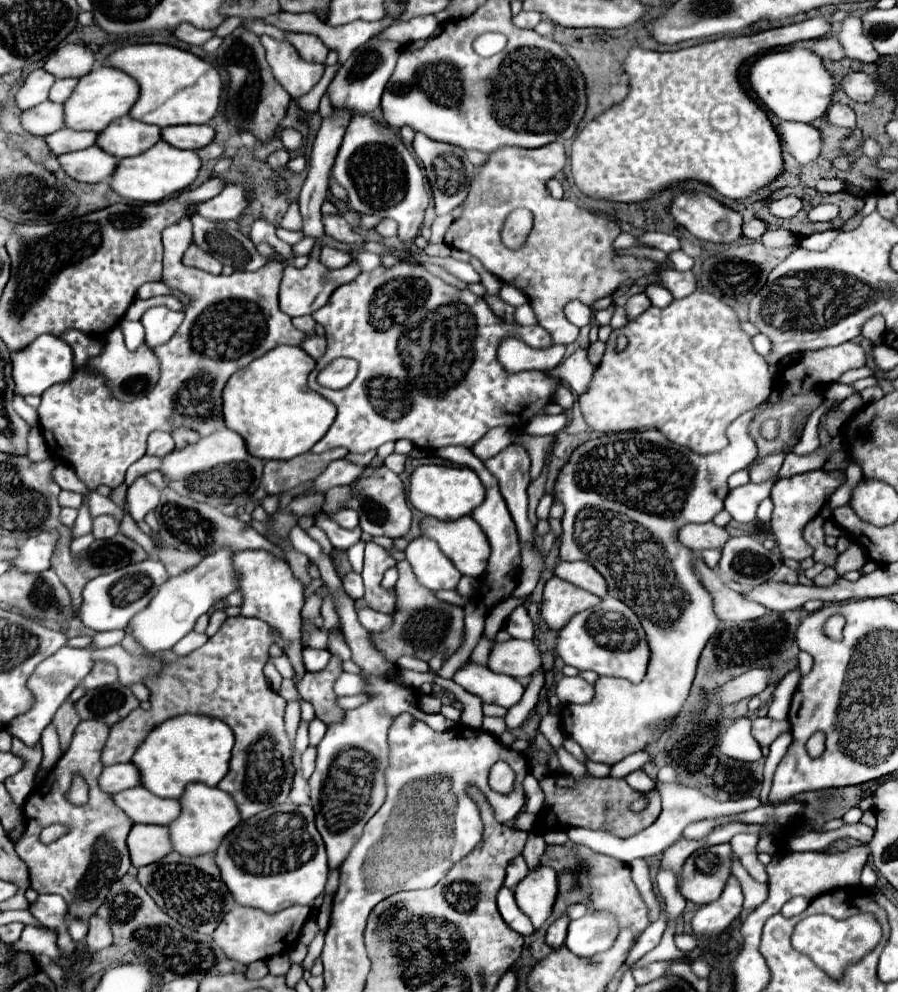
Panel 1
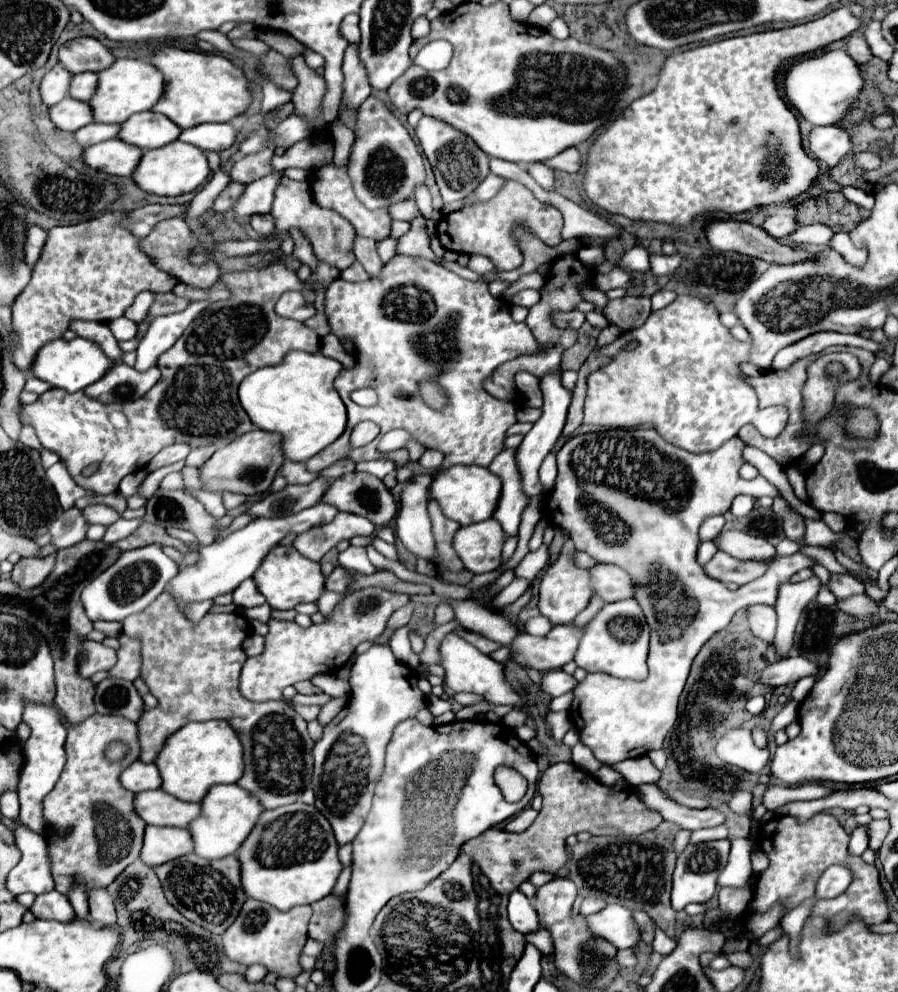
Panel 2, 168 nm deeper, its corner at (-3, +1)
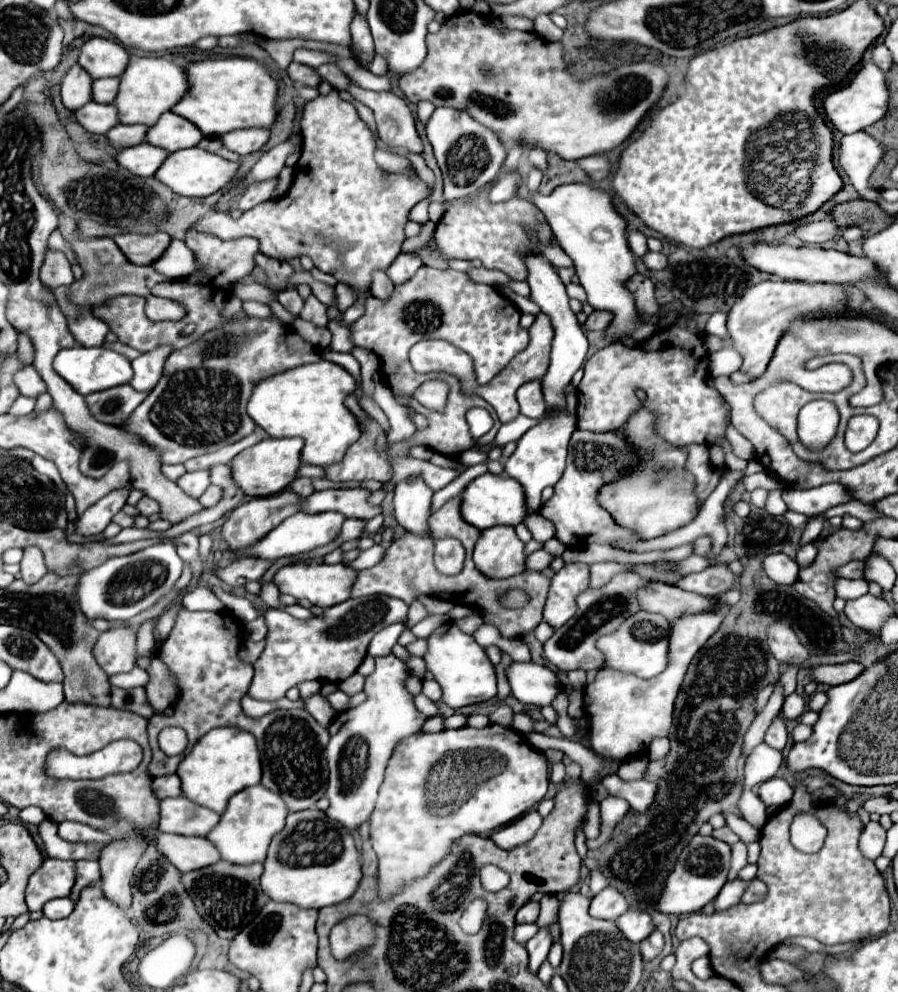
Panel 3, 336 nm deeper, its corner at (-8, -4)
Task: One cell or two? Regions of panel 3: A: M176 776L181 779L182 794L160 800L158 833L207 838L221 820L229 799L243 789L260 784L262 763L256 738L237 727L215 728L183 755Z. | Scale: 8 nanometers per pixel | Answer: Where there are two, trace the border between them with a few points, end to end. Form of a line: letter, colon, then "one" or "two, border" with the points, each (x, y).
A: two, border (182, 795), (201, 805), (220, 814)

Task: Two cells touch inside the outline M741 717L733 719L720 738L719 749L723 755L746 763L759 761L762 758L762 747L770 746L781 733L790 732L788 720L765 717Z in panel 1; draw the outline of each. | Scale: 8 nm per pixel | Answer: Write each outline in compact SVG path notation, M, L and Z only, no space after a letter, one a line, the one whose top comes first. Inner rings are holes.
M752 717L733 719L720 738L719 749L723 755L746 763L759 761L762 758L761 746L751 734Z
M769 716L752 717L751 734L761 747L770 746L781 733L790 732L791 725L788 720L772 719Z

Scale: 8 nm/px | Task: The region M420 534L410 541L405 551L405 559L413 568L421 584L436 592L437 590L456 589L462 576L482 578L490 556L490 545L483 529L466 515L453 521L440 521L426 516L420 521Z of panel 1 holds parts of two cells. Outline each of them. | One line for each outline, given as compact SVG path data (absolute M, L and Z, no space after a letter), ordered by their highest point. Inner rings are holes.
M466 515L461 519L447 522L426 516L420 523L421 536L437 542L441 552L449 557L450 561L453 561L462 576L476 578L484 576L489 562L490 545L483 529L477 524L477 521L473 520L473 516Z
M417 536L404 551L405 559L424 587L434 592L456 589L462 574L433 539Z

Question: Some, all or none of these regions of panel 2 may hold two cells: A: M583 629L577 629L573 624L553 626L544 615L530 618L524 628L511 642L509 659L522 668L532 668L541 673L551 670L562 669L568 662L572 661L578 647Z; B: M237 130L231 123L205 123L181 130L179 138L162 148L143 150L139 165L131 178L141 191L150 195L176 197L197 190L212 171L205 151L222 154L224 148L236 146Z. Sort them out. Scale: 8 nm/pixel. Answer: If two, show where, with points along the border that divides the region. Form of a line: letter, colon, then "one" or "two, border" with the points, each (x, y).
A: two, border (553, 627), (541, 636), (531, 635), (521, 629)
B: two, border (177, 139), (191, 143), (204, 151)

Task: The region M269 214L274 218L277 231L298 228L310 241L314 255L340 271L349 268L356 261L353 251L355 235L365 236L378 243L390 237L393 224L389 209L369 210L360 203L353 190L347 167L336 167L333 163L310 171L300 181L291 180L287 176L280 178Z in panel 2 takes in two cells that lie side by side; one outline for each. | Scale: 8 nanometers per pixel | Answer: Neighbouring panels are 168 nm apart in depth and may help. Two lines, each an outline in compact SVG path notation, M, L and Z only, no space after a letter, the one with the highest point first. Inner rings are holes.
M328 163L328 166L318 167L310 171L305 180L309 181L314 203L341 214L345 220L352 223L357 236L365 236L365 238L373 239L377 243L390 237L393 221L390 219L389 209L369 210L369 208L364 207L364 204L361 204L355 195L346 166L340 168L333 163Z
M287 176L280 178L274 192L273 203L269 214L274 218L277 231L289 231L292 228L301 230L307 236L310 245L312 245L314 255L319 260L339 268L340 271L349 268L356 261L353 251L353 239L356 231L352 227L352 223L345 220L338 212L322 208L315 204L309 181L305 179L300 181L291 180Z

